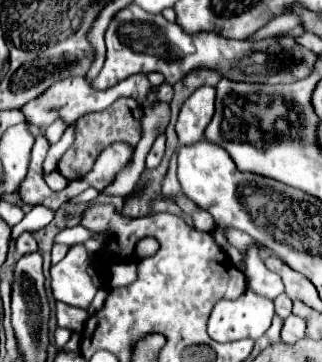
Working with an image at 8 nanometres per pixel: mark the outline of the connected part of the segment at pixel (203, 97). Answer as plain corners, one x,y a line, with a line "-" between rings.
199,87
181,107
177,119
177,137
181,145
193,145
203,139
205,127
211,123
215,113
215,89

